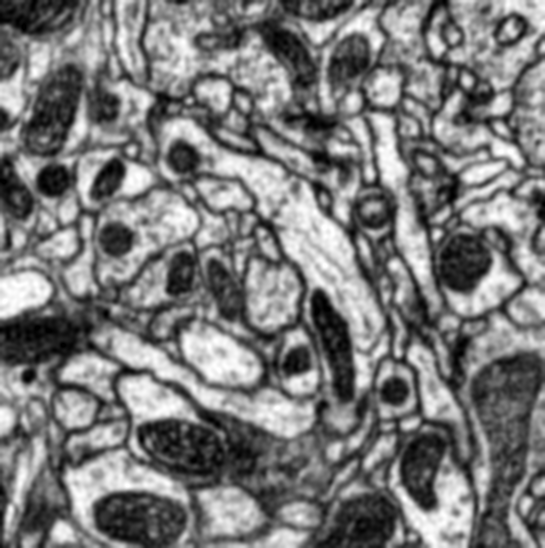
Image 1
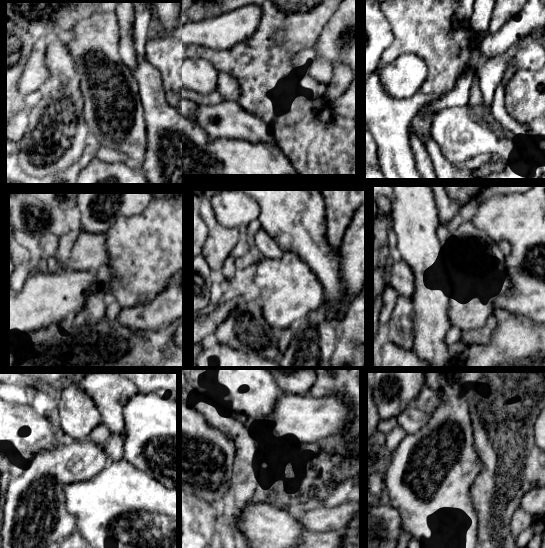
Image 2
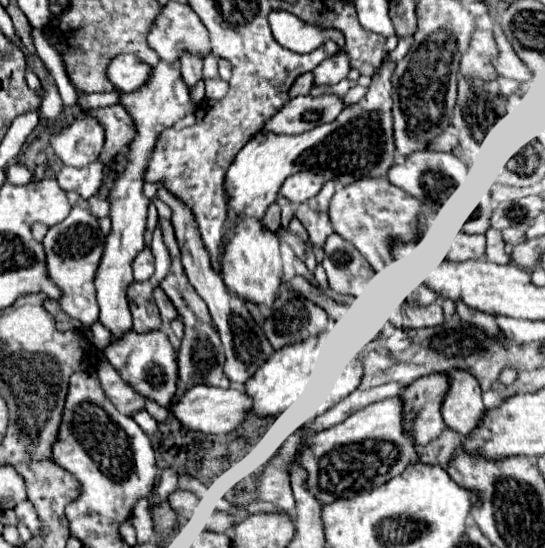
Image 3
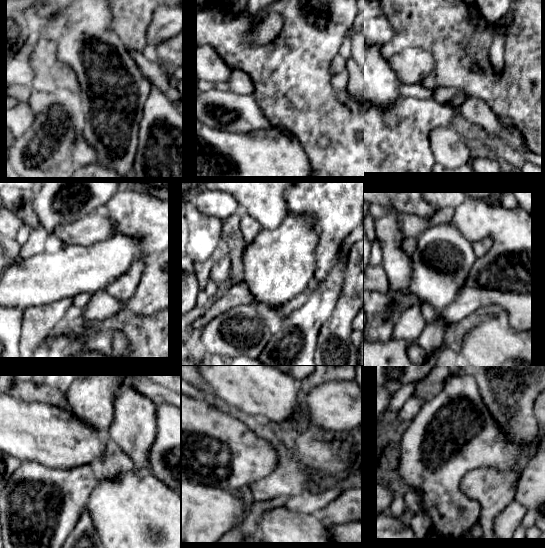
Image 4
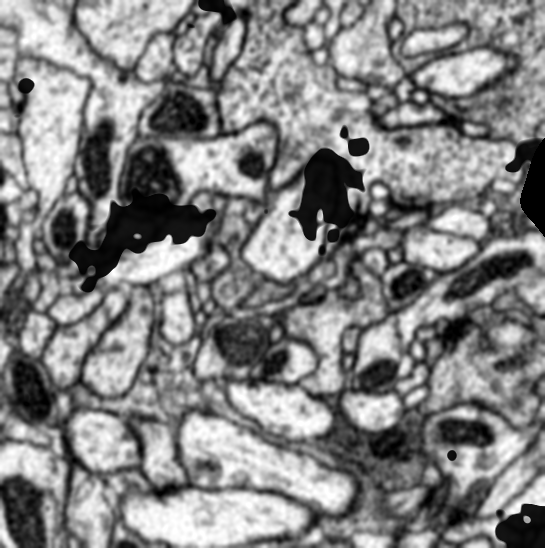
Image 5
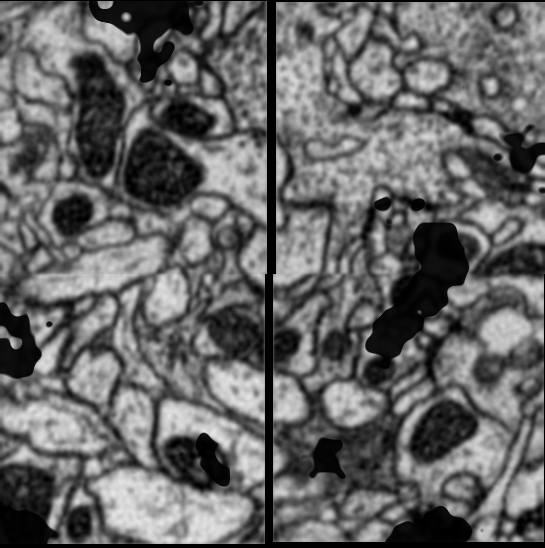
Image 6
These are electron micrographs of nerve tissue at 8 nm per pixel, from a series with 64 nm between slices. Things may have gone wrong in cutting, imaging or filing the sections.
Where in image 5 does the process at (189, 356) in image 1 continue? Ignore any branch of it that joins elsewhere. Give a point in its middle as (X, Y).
(282, 410)

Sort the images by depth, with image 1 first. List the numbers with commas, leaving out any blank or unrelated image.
1, 2, 3, 4, 6, 5

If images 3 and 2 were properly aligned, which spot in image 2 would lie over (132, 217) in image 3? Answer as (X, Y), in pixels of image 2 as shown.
(411, 228)

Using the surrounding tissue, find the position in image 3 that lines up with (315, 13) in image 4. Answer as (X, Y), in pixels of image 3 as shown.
(241, 18)

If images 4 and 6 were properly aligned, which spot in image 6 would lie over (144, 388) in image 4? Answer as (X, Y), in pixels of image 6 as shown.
(138, 374)

